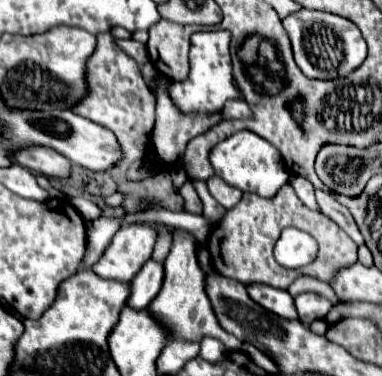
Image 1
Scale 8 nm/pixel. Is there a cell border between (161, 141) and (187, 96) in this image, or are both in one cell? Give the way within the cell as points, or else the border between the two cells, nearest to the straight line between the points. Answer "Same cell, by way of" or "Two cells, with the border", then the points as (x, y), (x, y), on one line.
Two cells, with the border (168, 85), (171, 100), (174, 100), (174, 103), (181, 112), (200, 112), (201, 114), (222, 112)

